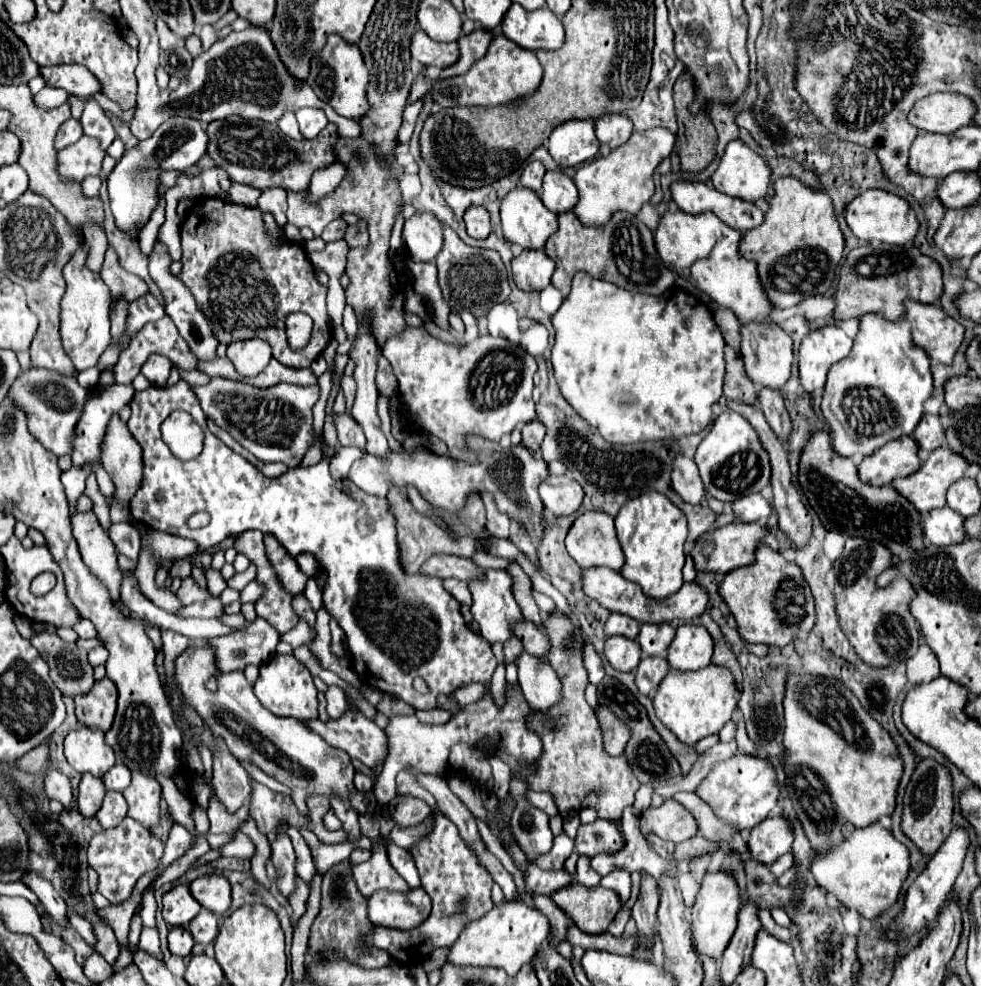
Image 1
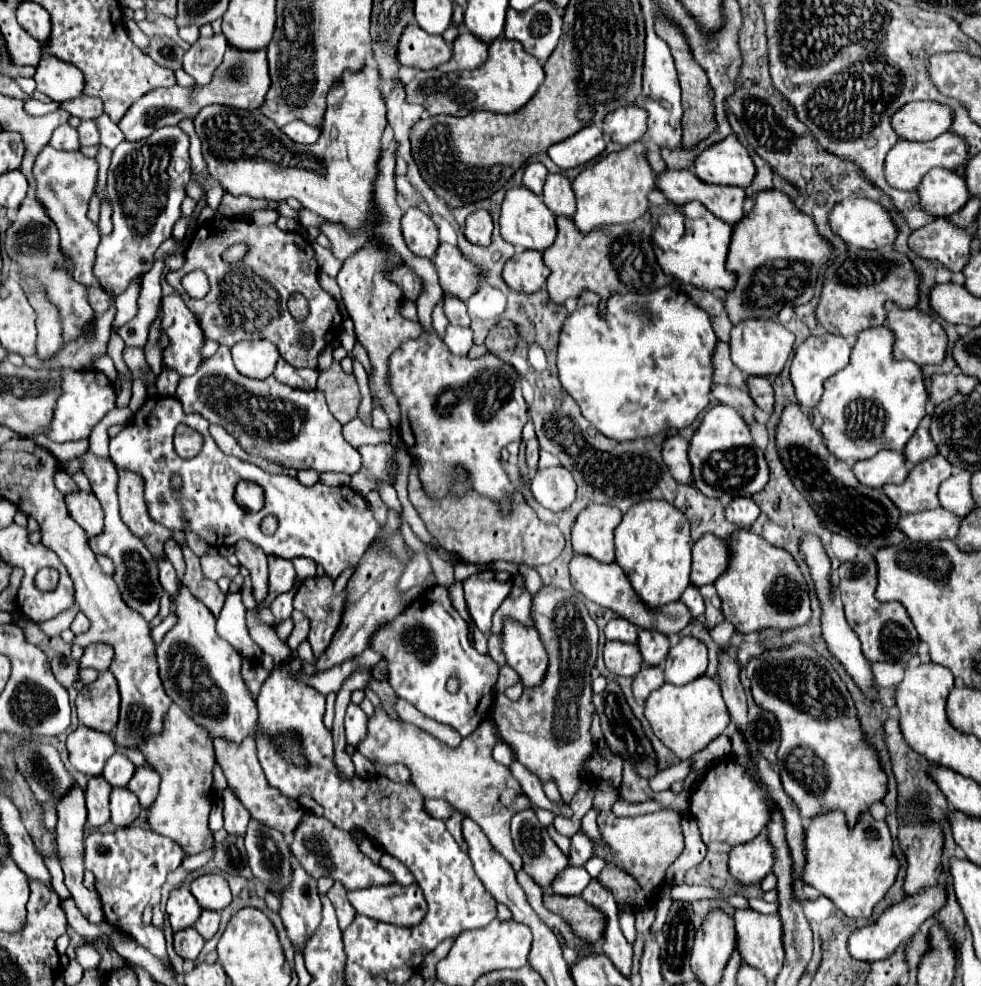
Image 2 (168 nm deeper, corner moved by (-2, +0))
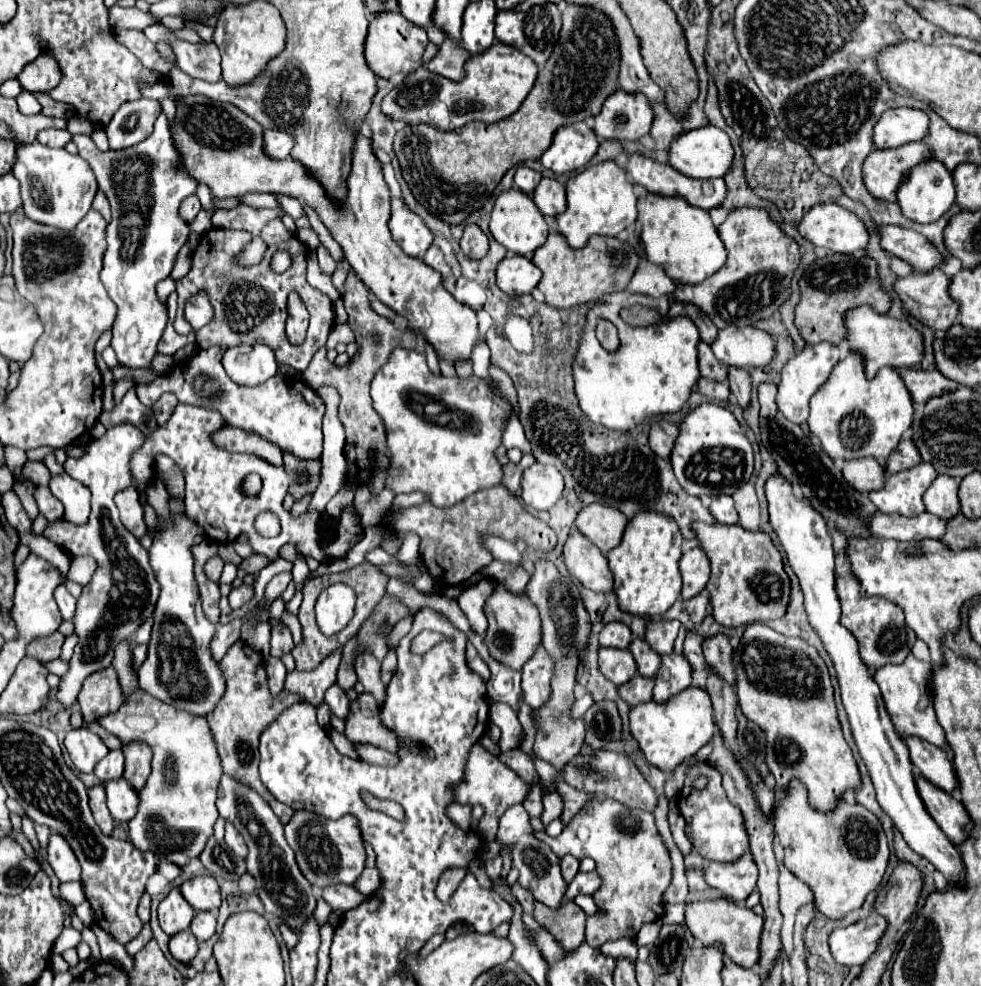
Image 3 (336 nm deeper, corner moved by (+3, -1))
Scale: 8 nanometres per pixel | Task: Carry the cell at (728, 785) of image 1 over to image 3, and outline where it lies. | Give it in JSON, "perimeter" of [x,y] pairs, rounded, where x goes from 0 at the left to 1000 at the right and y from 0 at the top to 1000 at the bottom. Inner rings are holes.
{"perimeter":[[[714,773],[703,779],[703,783],[699,787],[699,795],[691,807],[691,819],[693,819],[695,828],[699,830],[699,846],[701,846],[703,854],[707,856],[707,862],[714,868],[718,868],[722,872],[730,872],[730,874],[744,874],[744,872],[752,872],[756,866],[762,864],[762,844],[758,838],[756,822],[752,822],[752,817],[744,815],[738,799],[736,799],[734,783],[728,777],[724,777],[722,773]],[[714,787],[722,789],[720,799],[716,799],[716,801],[707,799],[707,791]]]}

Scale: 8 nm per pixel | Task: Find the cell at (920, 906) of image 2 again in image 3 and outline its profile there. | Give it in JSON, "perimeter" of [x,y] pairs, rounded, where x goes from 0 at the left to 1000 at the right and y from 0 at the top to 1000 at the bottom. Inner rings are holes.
{"perimeter":[[[889,925],[885,931],[875,933],[862,941],[854,941],[846,947],[846,966],[850,974],[858,980],[873,980],[885,976],[893,966],[897,951],[905,941],[903,931],[897,931]]]}

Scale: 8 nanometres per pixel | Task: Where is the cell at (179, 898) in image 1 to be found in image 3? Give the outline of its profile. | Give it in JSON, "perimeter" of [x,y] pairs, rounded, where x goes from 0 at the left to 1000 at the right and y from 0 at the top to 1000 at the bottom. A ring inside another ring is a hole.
{"perimeter":[[[181,901],[173,903],[171,909],[161,919],[161,933],[163,933],[165,943],[171,949],[177,949],[177,947],[190,943],[194,939],[196,931],[198,931],[198,921],[188,913],[188,909],[183,907]]]}

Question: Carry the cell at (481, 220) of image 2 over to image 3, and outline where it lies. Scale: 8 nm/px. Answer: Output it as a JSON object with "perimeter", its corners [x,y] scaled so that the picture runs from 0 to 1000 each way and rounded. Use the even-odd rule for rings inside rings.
{"perimeter":[[[477,227],[473,231],[473,239],[469,243],[469,249],[477,262],[483,262],[483,264],[491,262],[497,256],[497,239],[485,227]]]}

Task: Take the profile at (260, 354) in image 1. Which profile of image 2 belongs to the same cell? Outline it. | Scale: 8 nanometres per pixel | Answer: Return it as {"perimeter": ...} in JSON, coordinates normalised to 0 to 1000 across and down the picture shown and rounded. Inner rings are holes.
{"perimeter":[[[248,346],[235,352],[235,360],[244,378],[256,384],[272,384],[278,380],[284,356],[276,346]]]}

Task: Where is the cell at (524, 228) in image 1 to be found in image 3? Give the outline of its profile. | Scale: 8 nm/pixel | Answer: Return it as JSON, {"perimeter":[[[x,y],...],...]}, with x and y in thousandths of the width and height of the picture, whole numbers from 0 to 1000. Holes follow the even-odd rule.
{"perimeter":[[[520,191],[520,193],[510,195],[504,205],[504,213],[499,221],[499,235],[506,241],[506,245],[510,245],[516,254],[524,258],[540,260],[546,252],[550,252],[557,245],[559,227],[538,197],[534,197],[532,193]]]}

